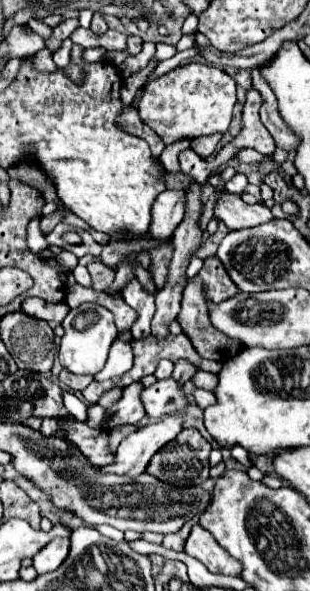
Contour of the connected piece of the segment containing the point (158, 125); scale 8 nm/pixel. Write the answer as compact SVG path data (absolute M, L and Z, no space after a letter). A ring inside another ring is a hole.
M190 62L144 86L142 98L138 102L138 116L164 140L164 144L170 144L178 138L192 140L214 132L224 134L230 126L234 104L236 82L230 74L212 64L208 66L200 62Z

